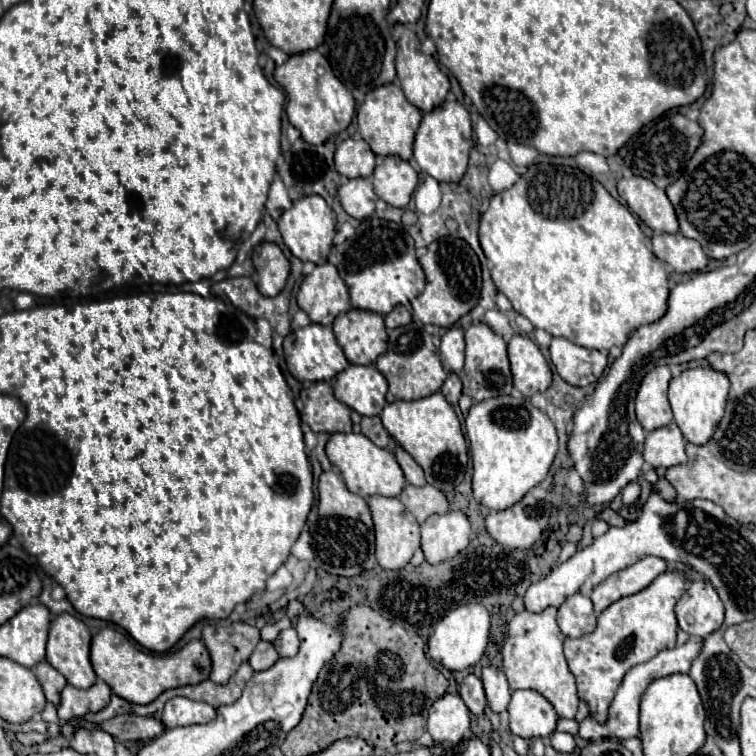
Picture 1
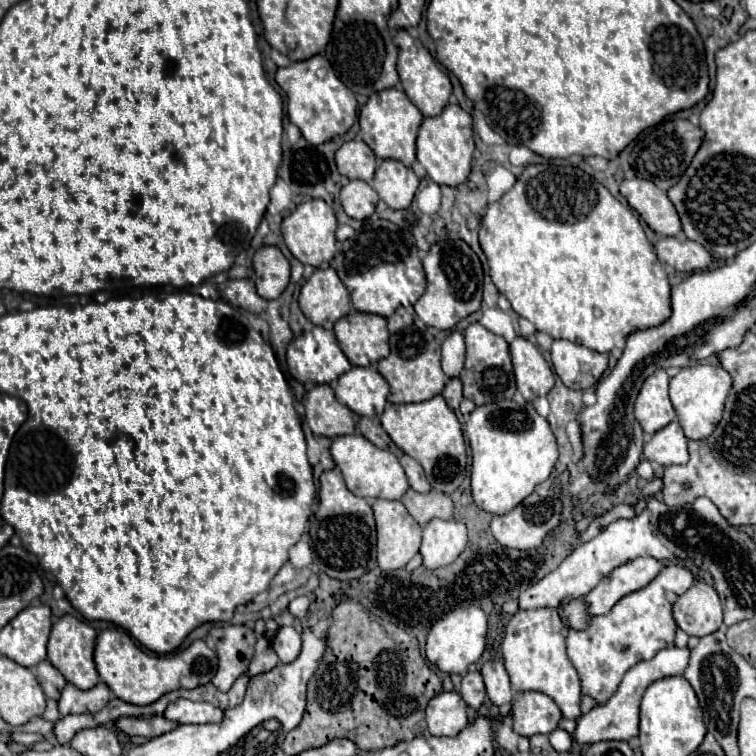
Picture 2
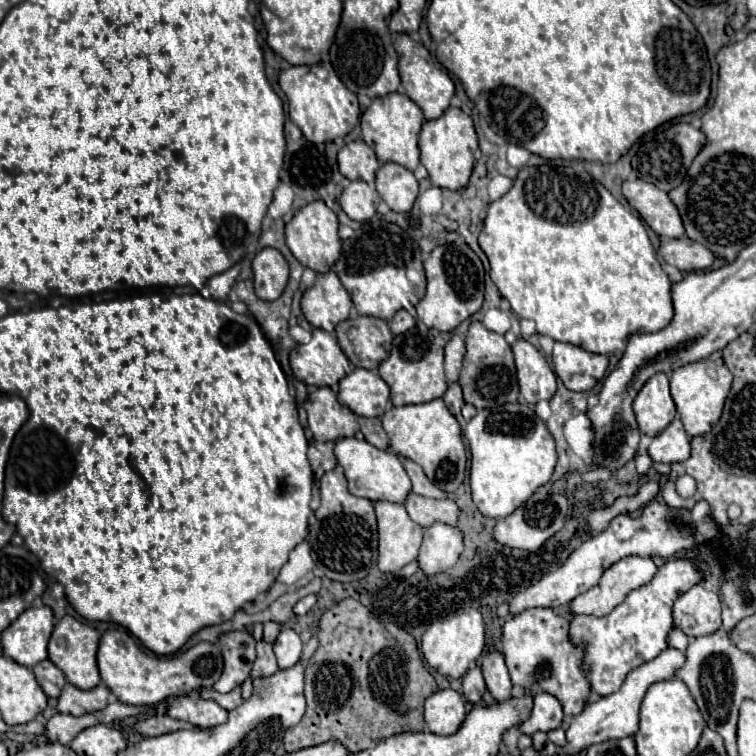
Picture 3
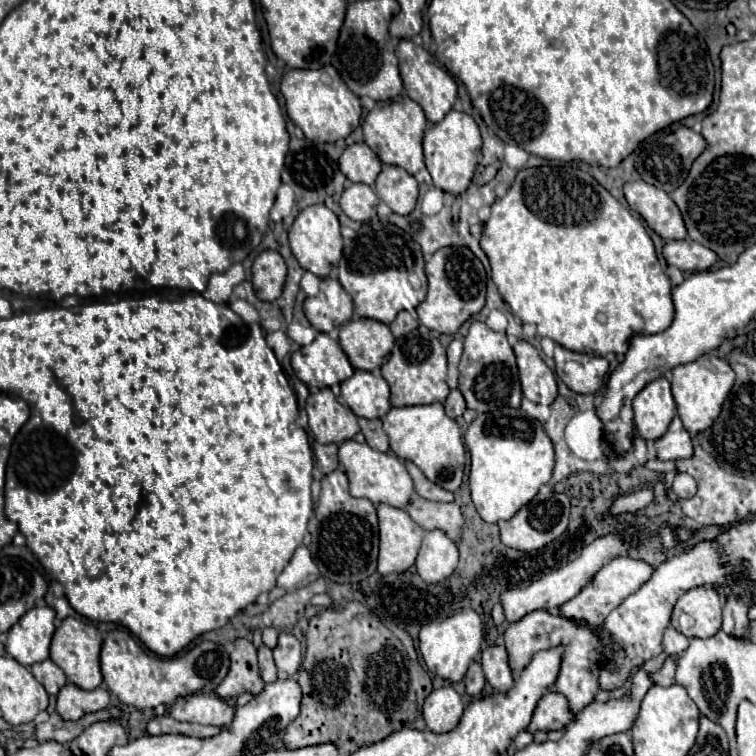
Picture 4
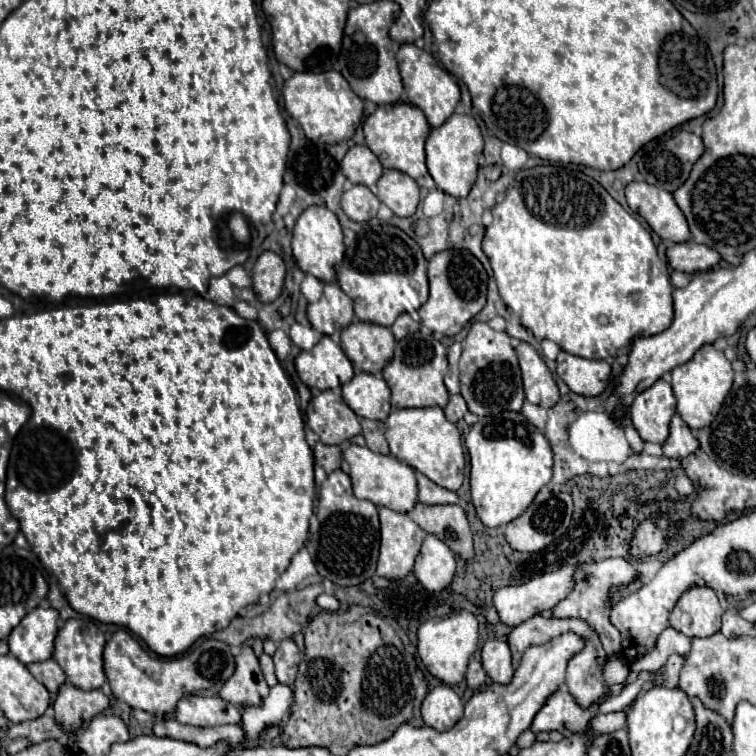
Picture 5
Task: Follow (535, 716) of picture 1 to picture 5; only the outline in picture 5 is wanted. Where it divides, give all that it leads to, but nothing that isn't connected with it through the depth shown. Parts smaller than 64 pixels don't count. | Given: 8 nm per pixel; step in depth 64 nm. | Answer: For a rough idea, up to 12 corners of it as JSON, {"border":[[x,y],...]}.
{"border":[[566,690],[548,696],[532,732],[582,732],[598,704],[580,708]]}

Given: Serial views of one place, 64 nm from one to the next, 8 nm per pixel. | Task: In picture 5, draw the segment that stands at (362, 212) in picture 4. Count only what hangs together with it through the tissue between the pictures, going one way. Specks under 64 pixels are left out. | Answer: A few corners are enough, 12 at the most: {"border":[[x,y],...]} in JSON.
{"border":[[366,186],[342,194],[342,210],[354,222],[376,216],[380,200]]}

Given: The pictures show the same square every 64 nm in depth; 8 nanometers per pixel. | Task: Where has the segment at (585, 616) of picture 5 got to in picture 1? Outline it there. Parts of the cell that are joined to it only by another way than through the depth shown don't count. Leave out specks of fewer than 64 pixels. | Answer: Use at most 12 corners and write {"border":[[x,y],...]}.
{"border":[[662,558],[614,572],[592,592],[600,614],[612,602],[644,590],[668,570]]}

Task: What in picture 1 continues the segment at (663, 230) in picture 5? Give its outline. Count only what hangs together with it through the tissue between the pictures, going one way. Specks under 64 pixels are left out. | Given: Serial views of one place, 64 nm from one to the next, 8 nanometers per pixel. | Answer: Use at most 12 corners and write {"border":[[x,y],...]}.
{"border":[[642,176],[618,194],[654,232],[678,232],[666,192]]}

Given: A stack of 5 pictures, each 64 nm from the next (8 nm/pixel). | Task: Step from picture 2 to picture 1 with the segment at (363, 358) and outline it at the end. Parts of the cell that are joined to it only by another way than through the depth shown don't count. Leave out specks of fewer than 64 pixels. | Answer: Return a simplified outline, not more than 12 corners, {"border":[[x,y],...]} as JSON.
{"border":[[350,308],[334,334],[352,364],[374,364],[388,334],[376,312]]}

